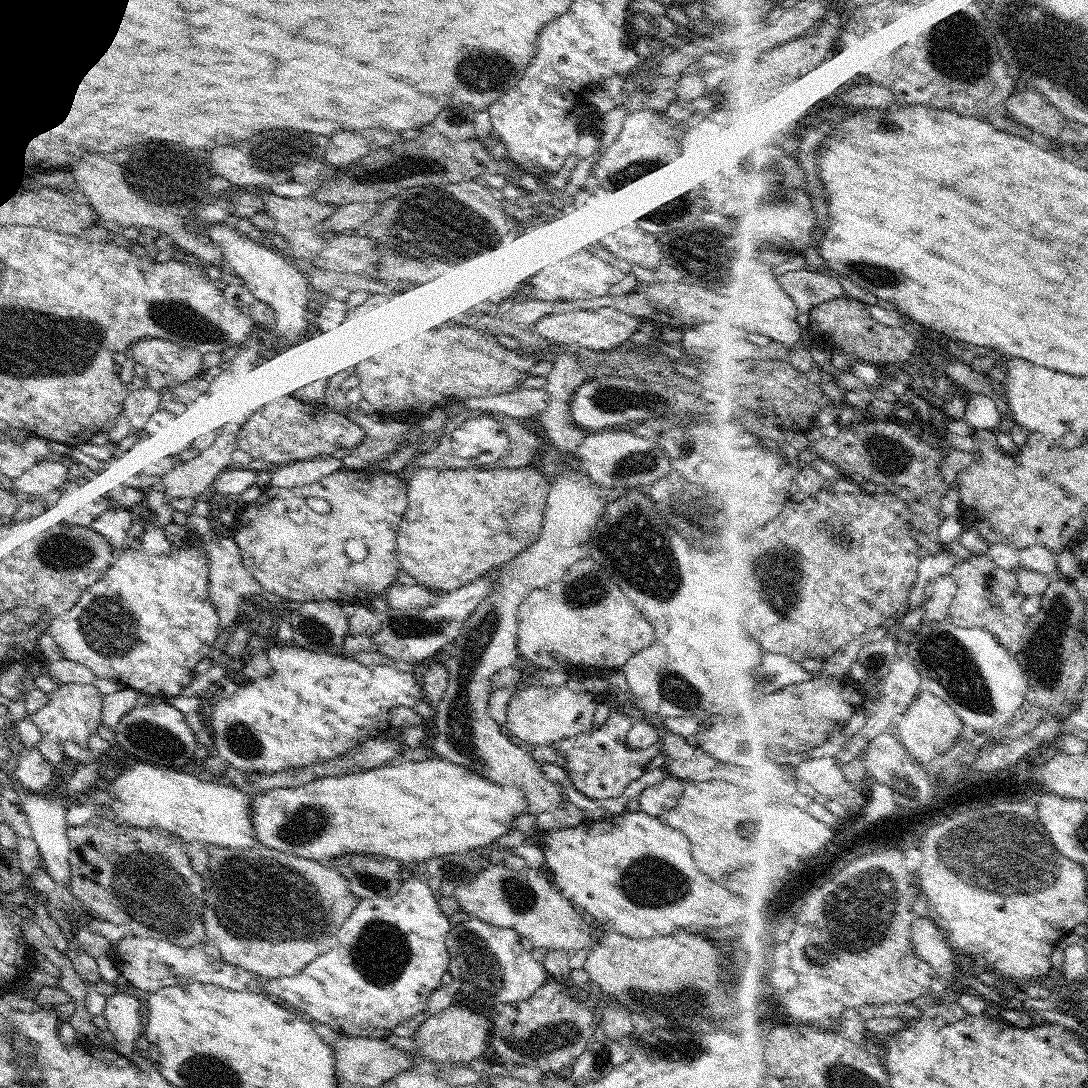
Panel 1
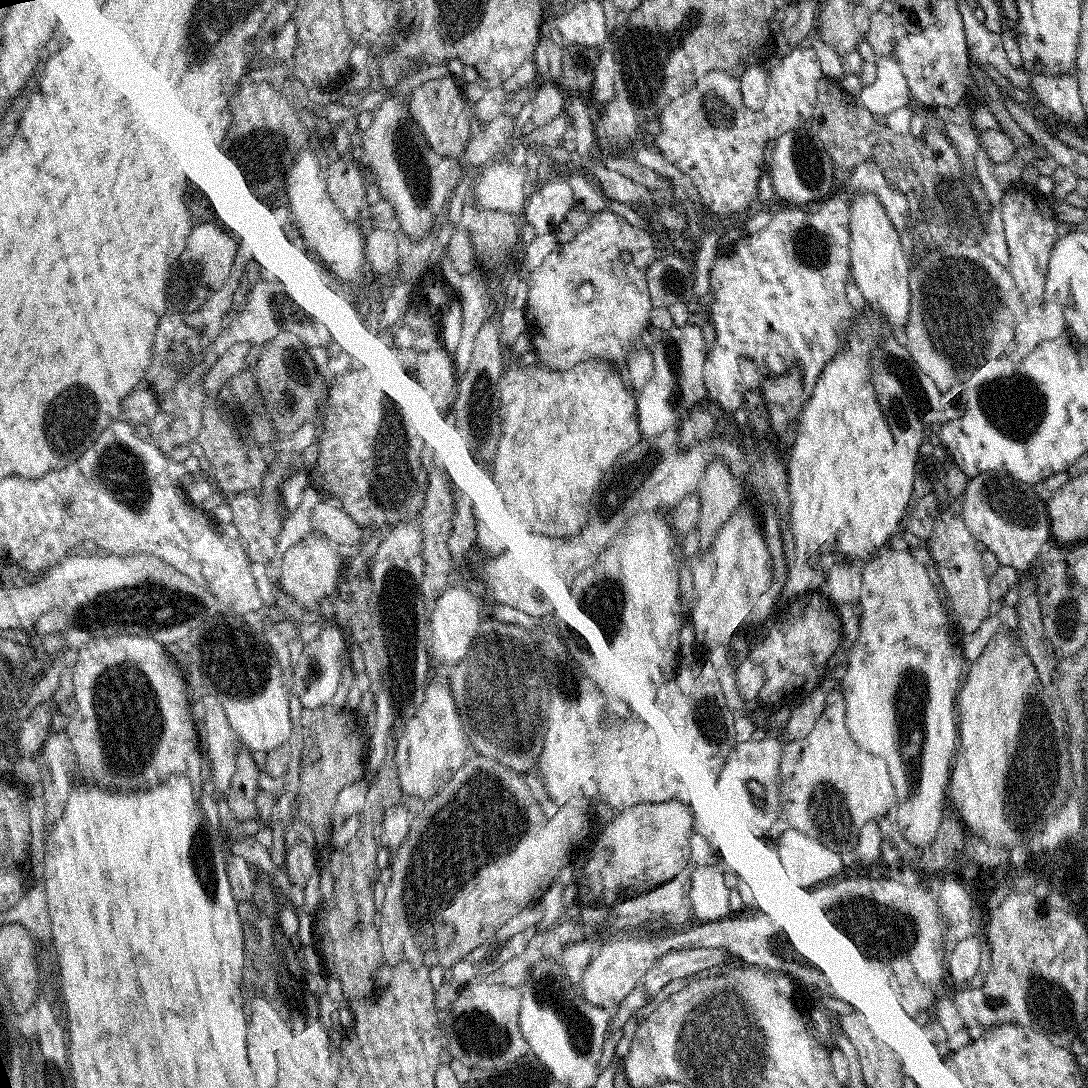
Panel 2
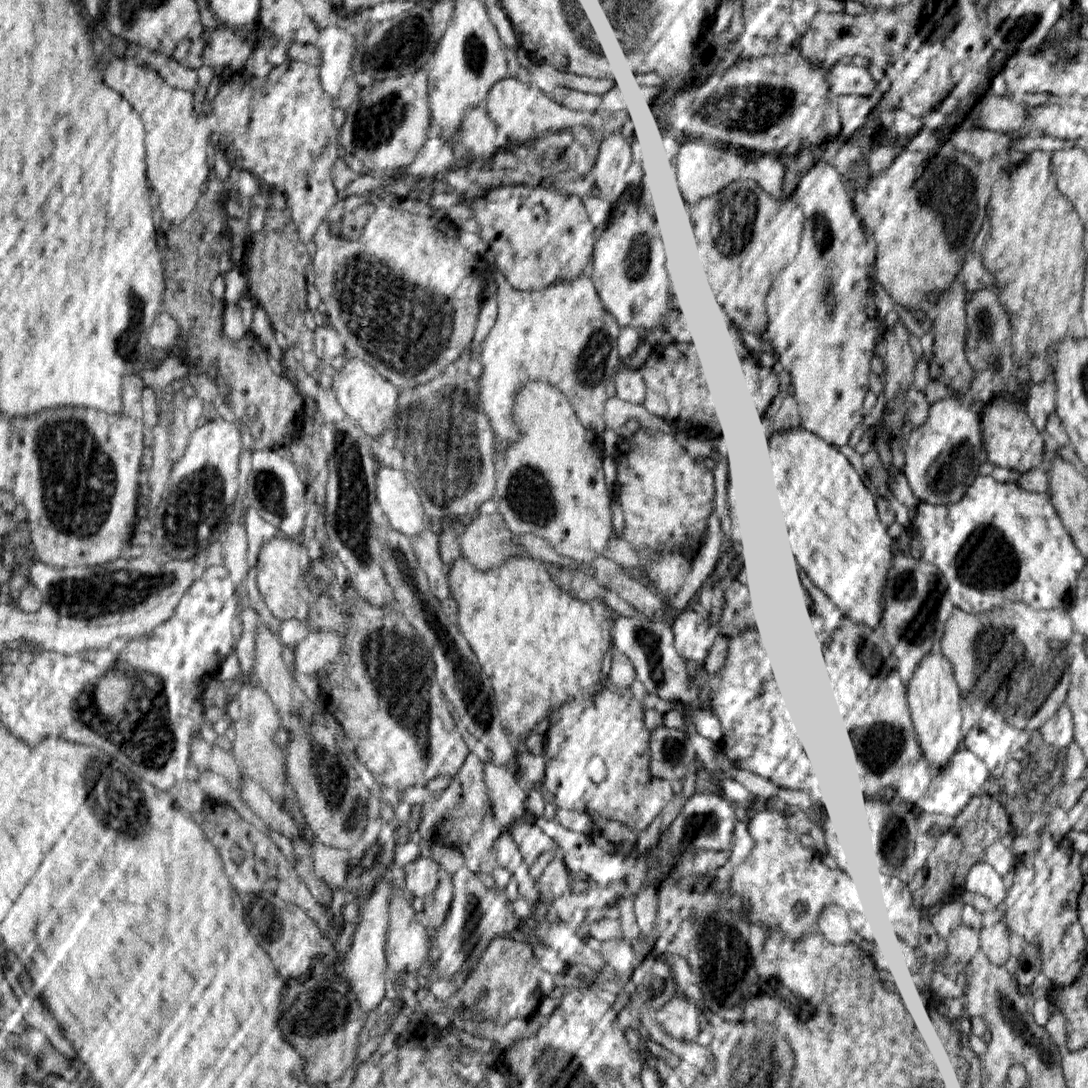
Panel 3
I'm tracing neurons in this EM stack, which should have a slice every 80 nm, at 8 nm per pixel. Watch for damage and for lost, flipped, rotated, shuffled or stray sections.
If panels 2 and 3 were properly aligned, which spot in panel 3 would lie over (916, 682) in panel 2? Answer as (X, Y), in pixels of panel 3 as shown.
(837, 314)

